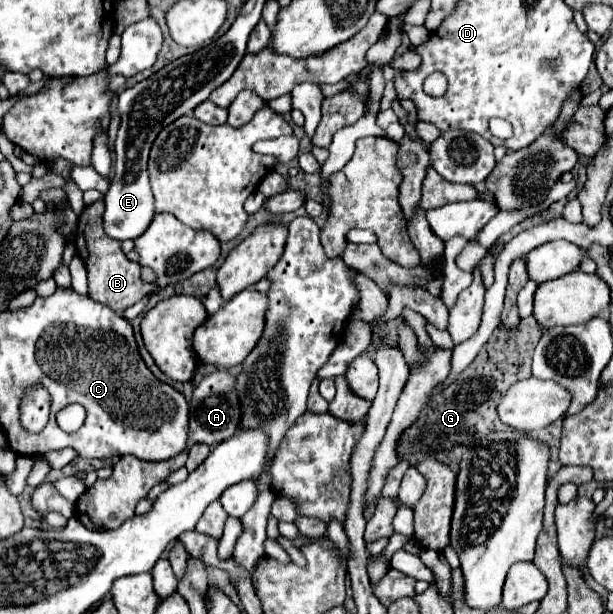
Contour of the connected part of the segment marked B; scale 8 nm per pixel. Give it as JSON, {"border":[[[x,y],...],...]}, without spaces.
{"border":[[[99,199],[83,209],[83,213],[79,215],[75,247],[77,247],[77,255],[83,259],[83,263],[87,267],[89,297],[97,303],[111,307],[113,311],[123,313],[127,307],[131,307],[133,303],[143,299],[147,293],[151,293],[153,287],[149,283],[141,281],[139,263],[131,263],[125,257],[125,253],[121,251],[121,243],[103,233],[101,217],[103,217],[103,199]]]}

